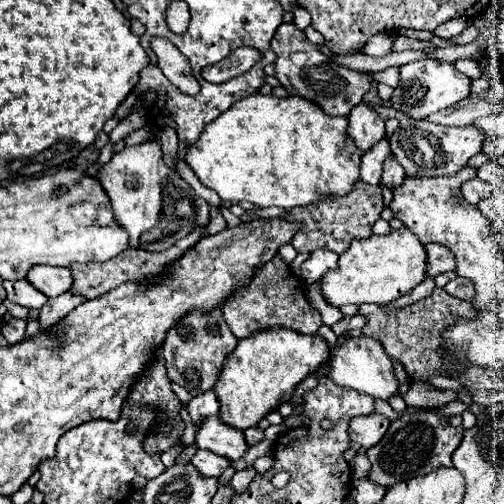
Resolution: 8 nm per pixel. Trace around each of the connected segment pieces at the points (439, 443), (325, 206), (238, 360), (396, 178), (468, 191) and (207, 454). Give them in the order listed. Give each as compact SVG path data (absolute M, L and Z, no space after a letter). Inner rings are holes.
M418 411L414 415L404 415L398 421L390 423L384 439L366 451L366 457L372 463L368 479L390 487L400 481L408 481L410 477L426 475L436 467L450 467L450 457L462 441L464 431L450 427L448 419L438 417L434 411Z
M356 181L348 197L324 197L320 205L312 203L306 207L290 209L290 213L286 215L286 221L302 223L302 227L292 239L292 245L298 253L312 253L314 249L324 247L340 255L350 247L352 239L370 237L372 225L380 219L382 209L384 209L384 201L382 201L380 185L364 185L362 181Z
M282 327L258 331L238 341L214 385L214 393L220 401L220 419L238 431L256 427L262 417L276 411L282 403L288 403L296 385L316 373L328 357L330 347L320 335L302 335Z
M394 155L384 159L384 171L382 171L382 183L384 185L388 185L390 189L396 189L396 185L402 183L404 175L406 173L402 171L402 165L394 159Z
M474 177L474 179L470 179L470 181L466 181L464 185L462 185L462 195L464 195L464 199L468 201L468 203L478 203L480 199L486 199L488 195L492 195L496 189L492 189L492 185L490 183L486 183L486 181L482 181L482 179L478 179L478 177Z
M198 449L192 457L192 465L196 467L198 473L202 473L202 477L220 477L226 471L226 467L230 465L230 461L212 451Z

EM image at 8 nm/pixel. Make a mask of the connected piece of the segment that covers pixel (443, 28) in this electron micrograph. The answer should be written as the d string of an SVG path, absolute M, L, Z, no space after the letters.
M466 17L450 19L450 21L446 21L444 25L440 25L440 27L434 31L434 35L436 35L436 37L442 37L442 39L450 39L450 37L454 37L454 35L460 35L468 25L470 25L470 19L466 19Z

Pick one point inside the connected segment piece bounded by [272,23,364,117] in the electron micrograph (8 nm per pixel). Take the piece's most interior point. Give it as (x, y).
(302, 69)

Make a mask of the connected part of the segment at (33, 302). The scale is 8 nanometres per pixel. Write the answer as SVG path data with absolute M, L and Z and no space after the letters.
M28 279L2 281L2 285L6 289L6 299L12 303L18 303L22 307L40 309L48 301L48 297L44 297L44 293L40 293Z

